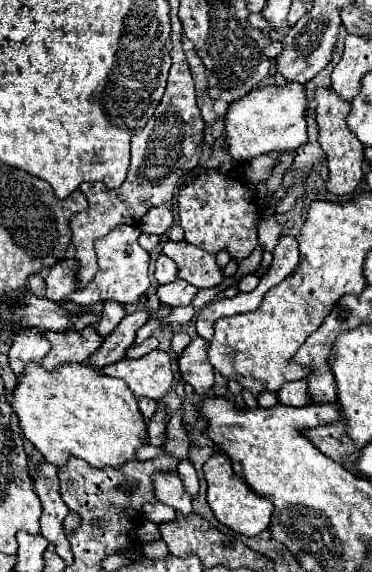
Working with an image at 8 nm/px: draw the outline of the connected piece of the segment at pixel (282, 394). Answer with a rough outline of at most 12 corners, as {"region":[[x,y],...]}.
{"region":[[308,381],[284,383],[278,391],[282,405],[306,407],[312,403]]}

